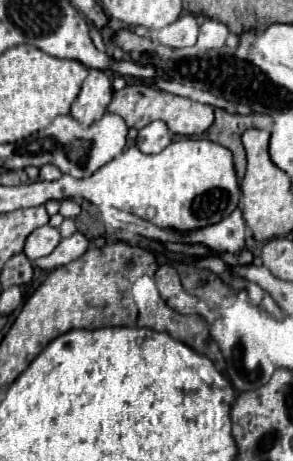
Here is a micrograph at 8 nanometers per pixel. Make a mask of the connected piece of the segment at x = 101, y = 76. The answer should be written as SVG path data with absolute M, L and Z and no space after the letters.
M88 70L78 98L72 104L72 116L80 124L100 120L112 100L112 80L102 70Z

